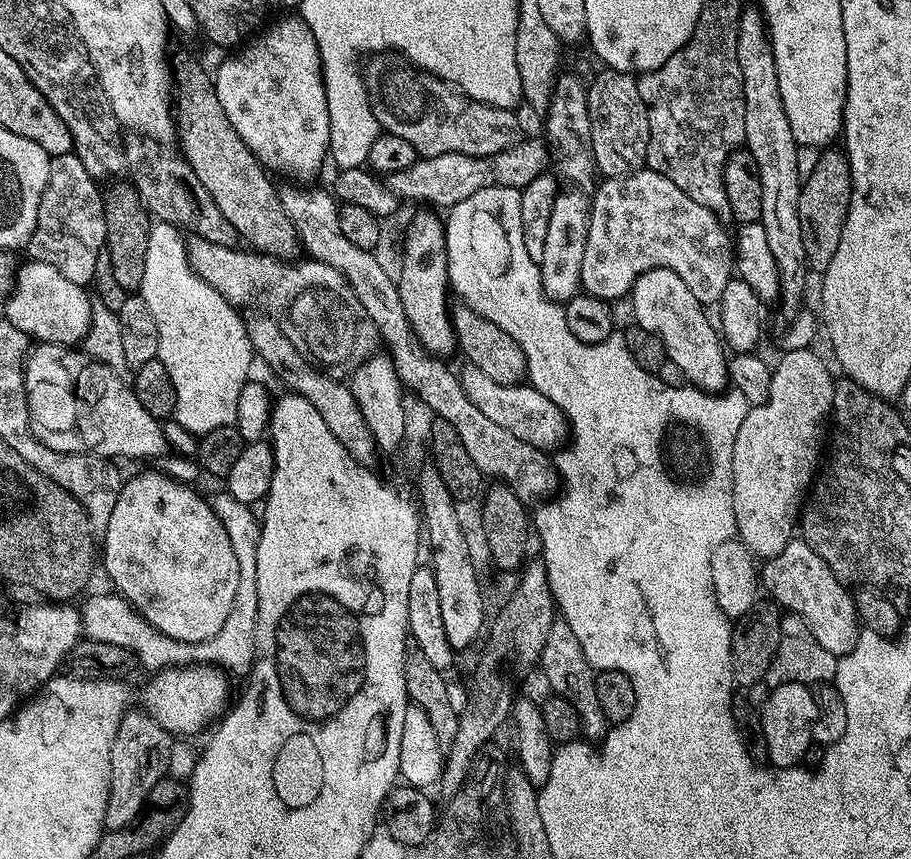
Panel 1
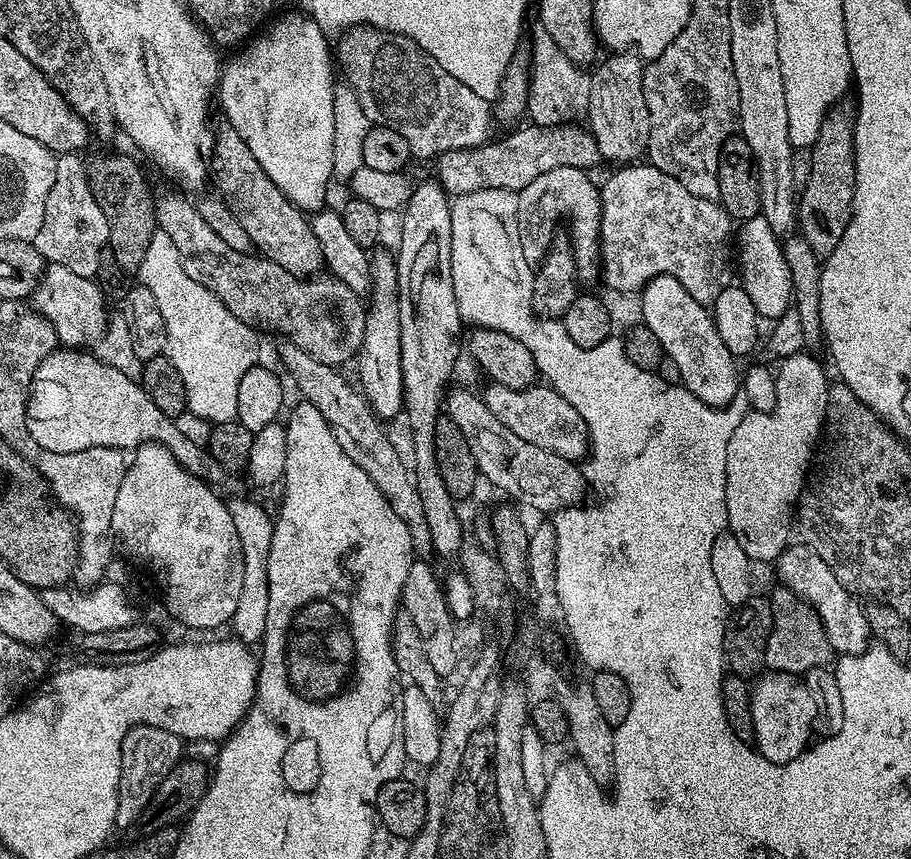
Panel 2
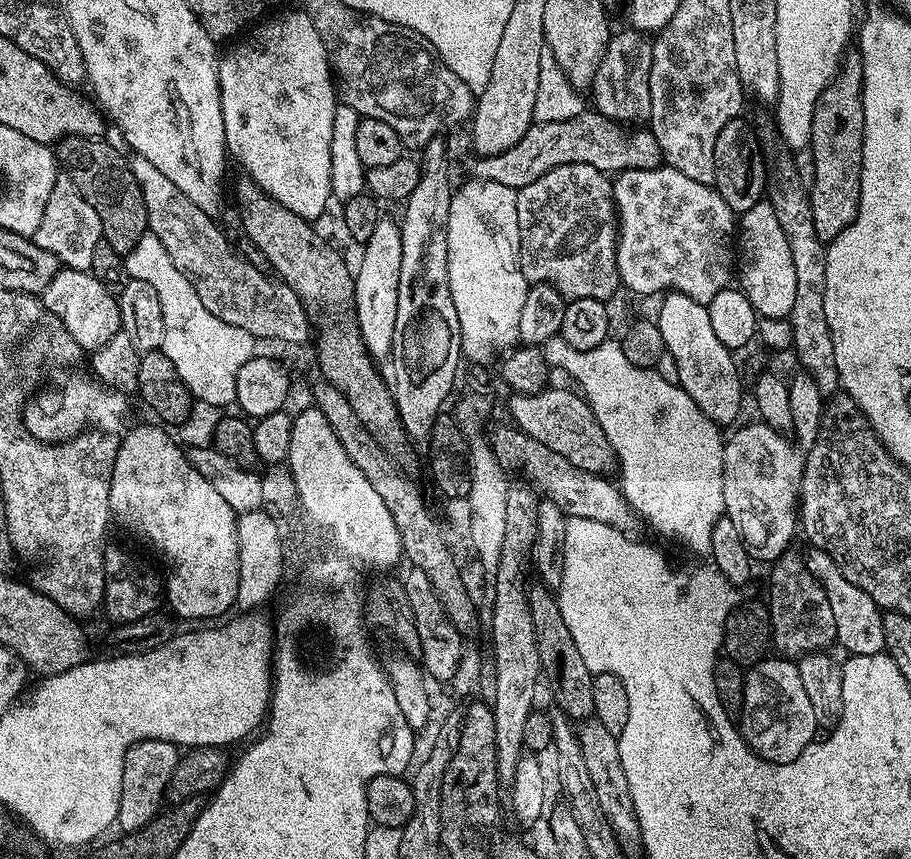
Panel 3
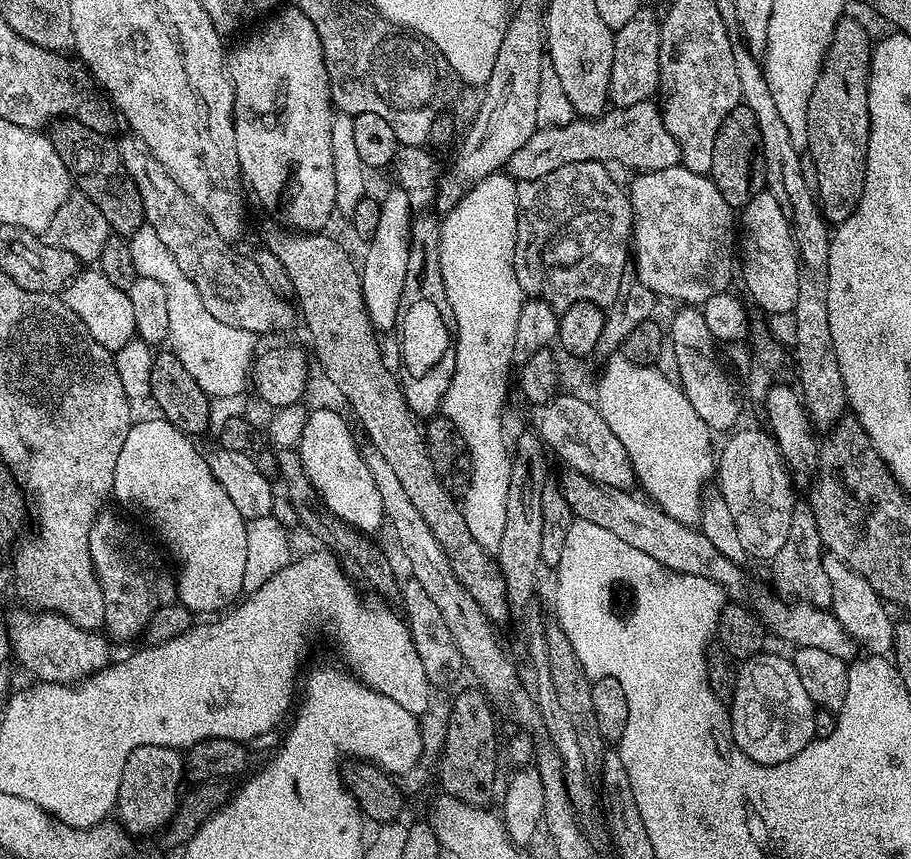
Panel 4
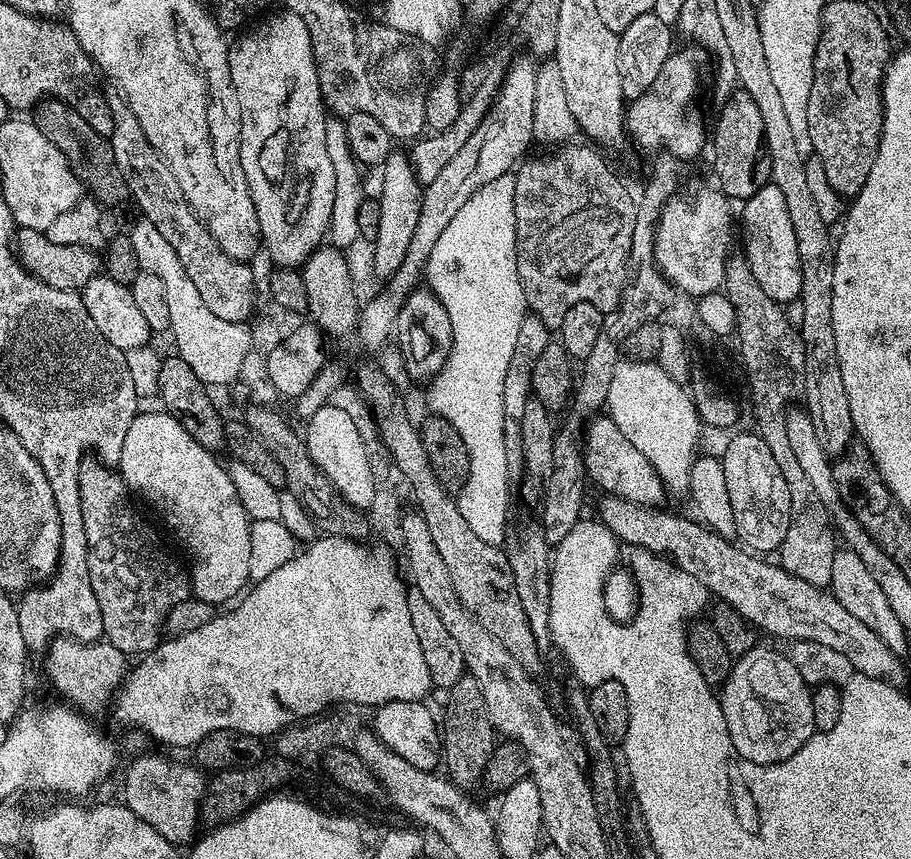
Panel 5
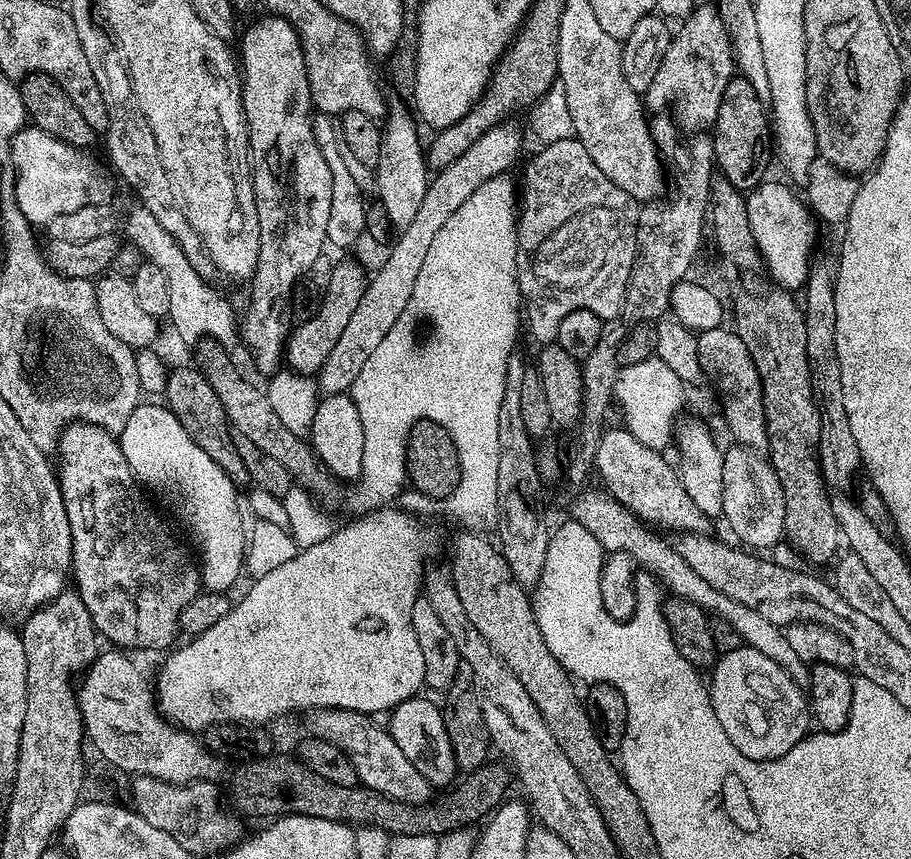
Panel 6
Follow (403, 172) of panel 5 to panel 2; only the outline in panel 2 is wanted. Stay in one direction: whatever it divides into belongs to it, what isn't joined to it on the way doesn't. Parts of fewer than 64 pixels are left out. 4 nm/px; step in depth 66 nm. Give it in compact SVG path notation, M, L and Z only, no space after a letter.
M372 252L370 256L372 277L371 296L374 300L366 304L364 312L364 339L360 345L360 380L358 387L368 399L373 412L399 413L404 406L404 391L400 370L400 311L396 289L396 257L389 252Z

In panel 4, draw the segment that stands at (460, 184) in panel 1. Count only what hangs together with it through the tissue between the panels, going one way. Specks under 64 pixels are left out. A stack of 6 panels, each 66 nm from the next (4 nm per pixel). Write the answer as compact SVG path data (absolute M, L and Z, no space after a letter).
M651 99L638 102L634 106L625 108L613 107L605 111L603 116L595 118L577 118L570 121L566 126L554 126L553 128L537 127L536 133L522 146L522 150L514 153L514 158L510 158L506 167L507 175L513 180L533 180L542 178L558 166L569 164L570 162L586 162L587 160L598 160L609 162L613 160L616 164L625 164L628 168L636 168L640 172L657 172L667 168L675 168L680 164L680 147L675 138L664 129L664 120L660 117L660 109Z

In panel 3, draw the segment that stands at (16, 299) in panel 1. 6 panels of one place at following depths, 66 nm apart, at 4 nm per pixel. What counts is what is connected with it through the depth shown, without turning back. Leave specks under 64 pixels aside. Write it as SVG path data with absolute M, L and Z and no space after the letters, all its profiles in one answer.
M61 267L42 293L44 305L64 324L66 331L84 350L104 348L121 330L120 305L105 281L88 272Z

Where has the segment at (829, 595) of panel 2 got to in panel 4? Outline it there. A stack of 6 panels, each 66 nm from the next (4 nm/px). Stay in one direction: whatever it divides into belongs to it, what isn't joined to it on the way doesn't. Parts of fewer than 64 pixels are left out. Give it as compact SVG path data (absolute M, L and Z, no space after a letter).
M831 554L823 557L822 563L826 570L826 578L830 578L833 602L830 607L832 615L836 616L845 632L849 632L861 649L867 650L873 656L887 657L894 642L894 620L888 617L885 601L870 586L870 582L862 574L854 571L850 565Z

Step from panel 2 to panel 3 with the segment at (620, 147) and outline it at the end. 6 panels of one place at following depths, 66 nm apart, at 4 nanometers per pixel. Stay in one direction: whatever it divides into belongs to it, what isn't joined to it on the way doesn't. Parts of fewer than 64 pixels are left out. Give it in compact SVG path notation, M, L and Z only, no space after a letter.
M627 30L611 37L600 63L596 79L590 85L595 111L608 120L625 122L636 120L647 113L650 106L650 66L652 40L643 32Z

